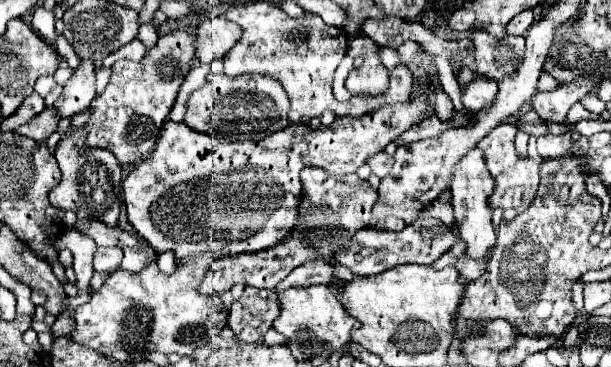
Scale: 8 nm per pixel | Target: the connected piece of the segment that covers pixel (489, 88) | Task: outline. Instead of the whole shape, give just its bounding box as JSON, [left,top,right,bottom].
[461,77,497,111]

